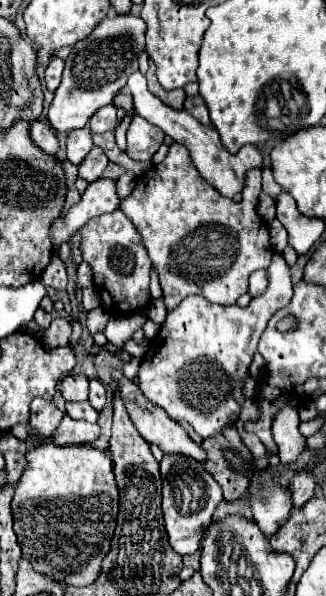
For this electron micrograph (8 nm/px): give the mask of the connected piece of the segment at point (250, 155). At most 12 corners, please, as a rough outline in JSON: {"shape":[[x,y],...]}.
{"shape":[[141,72],[127,90],[135,114],[187,146],[199,174],[223,196],[243,190],[261,152],[231,154],[213,126],[149,92]]}

